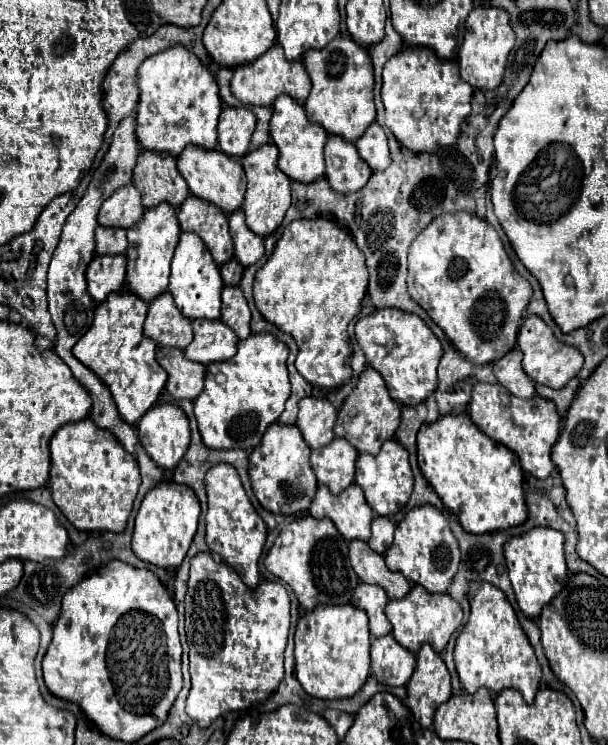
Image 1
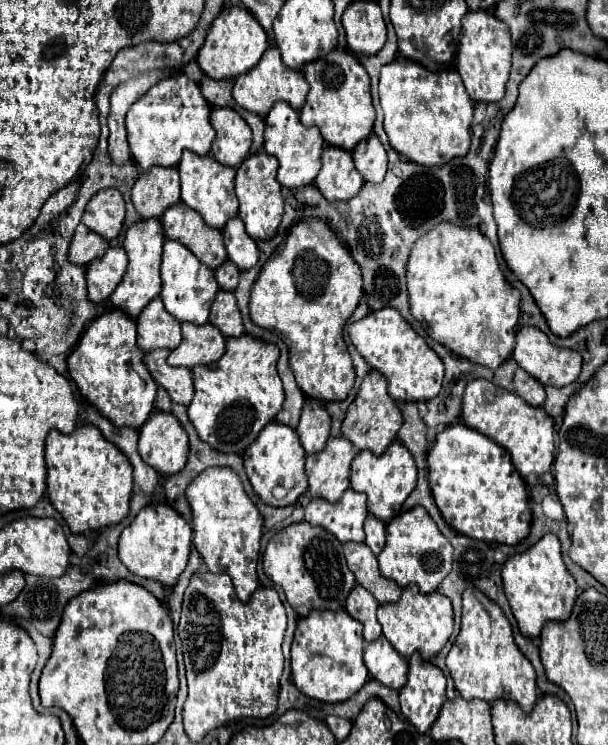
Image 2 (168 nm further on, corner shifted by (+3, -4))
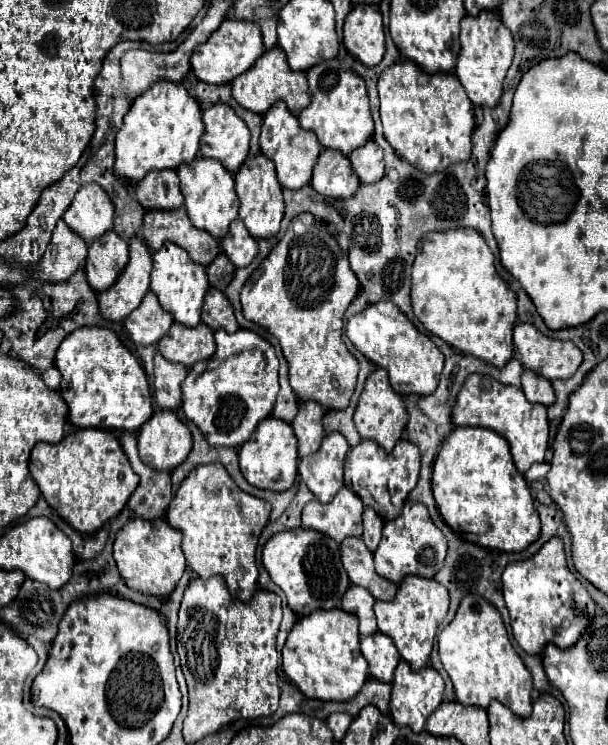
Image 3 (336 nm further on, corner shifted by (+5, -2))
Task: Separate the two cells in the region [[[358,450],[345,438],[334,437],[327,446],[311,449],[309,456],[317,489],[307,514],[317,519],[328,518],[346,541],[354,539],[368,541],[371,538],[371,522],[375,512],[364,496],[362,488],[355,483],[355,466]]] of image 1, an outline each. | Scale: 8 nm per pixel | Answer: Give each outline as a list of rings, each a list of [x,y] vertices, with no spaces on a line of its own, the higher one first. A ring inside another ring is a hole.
[[[334,437],[327,446],[311,449],[309,456],[318,485],[325,485],[332,494],[340,494],[355,483],[358,450],[345,438]]]
[[[356,483],[337,495],[332,494],[325,485],[318,485],[307,514],[334,522],[346,541],[368,541],[371,538],[371,522],[375,512]]]

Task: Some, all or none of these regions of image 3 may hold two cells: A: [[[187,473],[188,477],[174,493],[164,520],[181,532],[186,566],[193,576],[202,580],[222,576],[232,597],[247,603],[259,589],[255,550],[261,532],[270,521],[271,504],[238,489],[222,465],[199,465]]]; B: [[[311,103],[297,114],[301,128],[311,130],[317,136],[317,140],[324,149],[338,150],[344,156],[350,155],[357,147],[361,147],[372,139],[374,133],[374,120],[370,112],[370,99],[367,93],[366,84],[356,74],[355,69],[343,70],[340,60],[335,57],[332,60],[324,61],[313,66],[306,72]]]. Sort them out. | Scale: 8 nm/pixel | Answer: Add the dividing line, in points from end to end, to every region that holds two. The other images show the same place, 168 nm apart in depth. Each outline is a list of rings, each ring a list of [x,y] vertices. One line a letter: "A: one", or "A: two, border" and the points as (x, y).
A: one
B: one

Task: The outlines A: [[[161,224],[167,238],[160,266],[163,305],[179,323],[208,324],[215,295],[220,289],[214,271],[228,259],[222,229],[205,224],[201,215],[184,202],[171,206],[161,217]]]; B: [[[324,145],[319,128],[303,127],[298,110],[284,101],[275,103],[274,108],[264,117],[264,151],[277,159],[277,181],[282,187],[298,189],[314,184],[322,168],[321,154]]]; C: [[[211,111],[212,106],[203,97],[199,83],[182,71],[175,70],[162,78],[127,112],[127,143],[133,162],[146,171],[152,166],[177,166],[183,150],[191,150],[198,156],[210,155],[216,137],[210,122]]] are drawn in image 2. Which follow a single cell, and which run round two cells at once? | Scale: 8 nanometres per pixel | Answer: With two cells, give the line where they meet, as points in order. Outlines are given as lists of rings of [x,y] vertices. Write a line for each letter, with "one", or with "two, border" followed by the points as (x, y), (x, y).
A: two, border (167, 239), (178, 239), (213, 271)
B: one
C: one

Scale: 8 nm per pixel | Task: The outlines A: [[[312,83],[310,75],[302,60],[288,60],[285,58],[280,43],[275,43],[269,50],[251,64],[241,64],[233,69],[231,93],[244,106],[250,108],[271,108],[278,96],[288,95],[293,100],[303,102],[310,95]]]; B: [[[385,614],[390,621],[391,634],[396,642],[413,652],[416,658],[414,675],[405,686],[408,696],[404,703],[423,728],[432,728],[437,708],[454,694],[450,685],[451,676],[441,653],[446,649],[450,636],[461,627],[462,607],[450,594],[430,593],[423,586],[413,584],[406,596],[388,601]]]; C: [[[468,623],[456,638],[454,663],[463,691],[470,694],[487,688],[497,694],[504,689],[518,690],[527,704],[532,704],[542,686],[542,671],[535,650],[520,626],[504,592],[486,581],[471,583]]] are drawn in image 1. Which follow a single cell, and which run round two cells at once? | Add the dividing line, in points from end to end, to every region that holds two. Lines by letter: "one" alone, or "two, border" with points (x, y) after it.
A: one
B: two, border (416, 655), (418, 649), (425, 642), (440, 655)
C: one

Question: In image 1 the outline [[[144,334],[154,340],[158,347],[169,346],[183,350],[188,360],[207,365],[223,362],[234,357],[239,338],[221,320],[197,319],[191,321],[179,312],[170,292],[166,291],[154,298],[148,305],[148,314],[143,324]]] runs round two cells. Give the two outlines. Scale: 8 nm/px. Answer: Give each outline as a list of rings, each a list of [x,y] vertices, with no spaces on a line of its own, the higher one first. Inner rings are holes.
[[[168,291],[149,302],[143,331],[158,347],[184,350],[193,340],[191,320],[179,312]]]
[[[221,320],[191,321],[193,340],[183,350],[188,360],[207,365],[234,357],[239,338]]]

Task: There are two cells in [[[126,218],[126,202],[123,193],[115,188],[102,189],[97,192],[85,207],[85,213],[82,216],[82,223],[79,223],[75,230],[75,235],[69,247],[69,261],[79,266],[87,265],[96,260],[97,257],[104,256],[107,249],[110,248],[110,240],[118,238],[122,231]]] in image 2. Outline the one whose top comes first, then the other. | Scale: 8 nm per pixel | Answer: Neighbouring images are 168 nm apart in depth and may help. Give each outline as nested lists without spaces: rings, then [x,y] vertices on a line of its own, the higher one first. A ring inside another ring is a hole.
[[[115,188],[97,192],[85,207],[82,223],[108,241],[118,238],[126,218],[123,193]]]
[[[79,223],[69,247],[69,261],[87,267],[92,260],[105,255],[109,244],[106,238],[92,232],[86,224]]]

